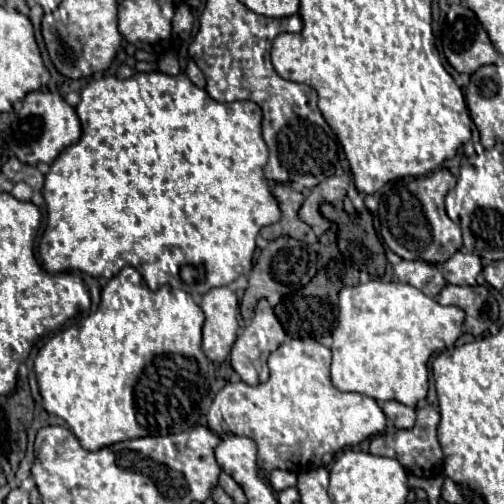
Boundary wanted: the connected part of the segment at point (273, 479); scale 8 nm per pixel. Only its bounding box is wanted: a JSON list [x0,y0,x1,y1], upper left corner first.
[268,470,297,492]

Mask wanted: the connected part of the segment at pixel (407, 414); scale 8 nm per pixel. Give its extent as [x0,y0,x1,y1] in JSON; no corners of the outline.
[382,400,416,428]

